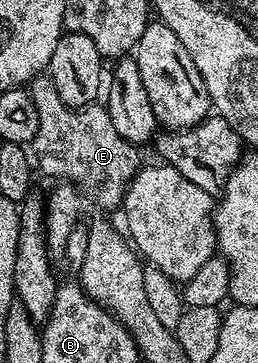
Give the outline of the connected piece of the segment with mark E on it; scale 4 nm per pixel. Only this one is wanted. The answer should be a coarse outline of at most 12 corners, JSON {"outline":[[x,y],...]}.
{"outline":[[31,79],[33,158],[107,210],[122,207],[137,147],[106,108],[64,106]]}

